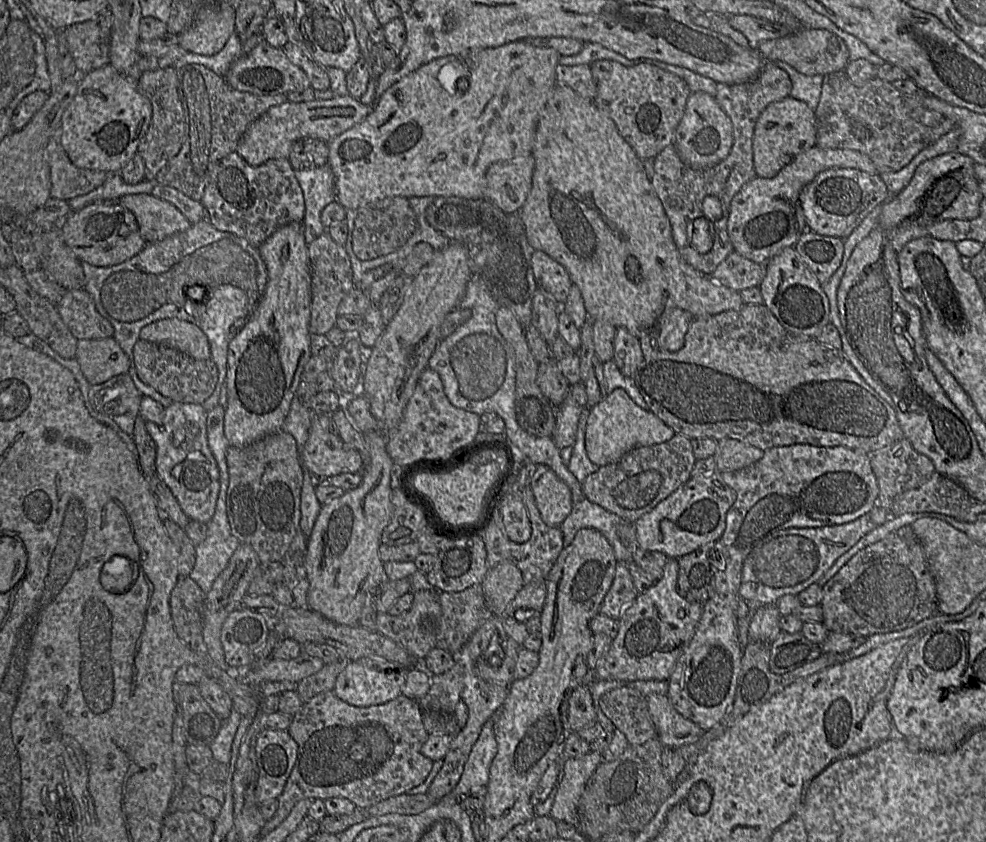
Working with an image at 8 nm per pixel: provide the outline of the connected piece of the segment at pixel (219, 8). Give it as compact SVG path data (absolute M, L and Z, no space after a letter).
M230 4L200 7L192 23L178 34L178 45L200 55L218 53L235 33L235 9Z

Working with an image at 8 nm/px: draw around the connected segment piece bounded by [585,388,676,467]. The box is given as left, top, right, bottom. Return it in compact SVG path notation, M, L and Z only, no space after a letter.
M616 388L599 403L588 408L585 449L591 462L602 467L618 461L634 448L666 442L675 434L651 411L639 407L625 390Z

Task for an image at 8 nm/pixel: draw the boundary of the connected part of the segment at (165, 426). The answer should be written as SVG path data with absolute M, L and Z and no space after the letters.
M174 402L165 407L161 424L145 424L156 444L155 473L170 488L183 512L203 523L213 517L220 493L220 473L207 441L207 412L201 404Z

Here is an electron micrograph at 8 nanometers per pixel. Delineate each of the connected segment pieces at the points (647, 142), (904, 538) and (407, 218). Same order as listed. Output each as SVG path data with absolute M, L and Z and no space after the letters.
M596 60L590 70L597 87L594 104L614 121L641 160L653 160L666 146L673 144L675 130L691 94L683 79L644 62L627 67L613 60Z
M910 525L853 555L822 585L823 625L834 633L870 636L911 627L939 613L936 583Z
M394 196L374 201L359 208L351 232L353 252L360 260L371 260L402 247L417 227L417 218L405 197Z

